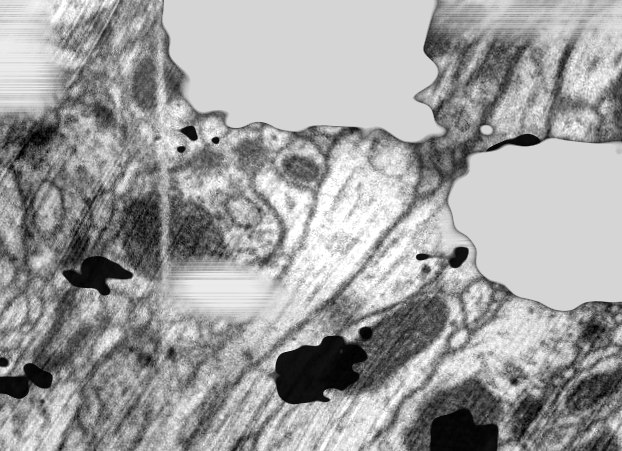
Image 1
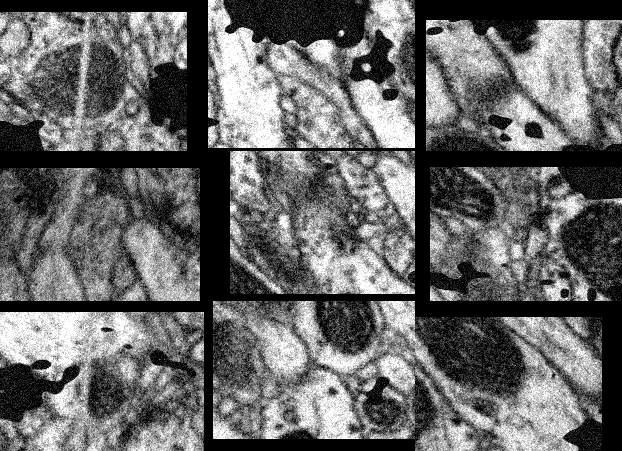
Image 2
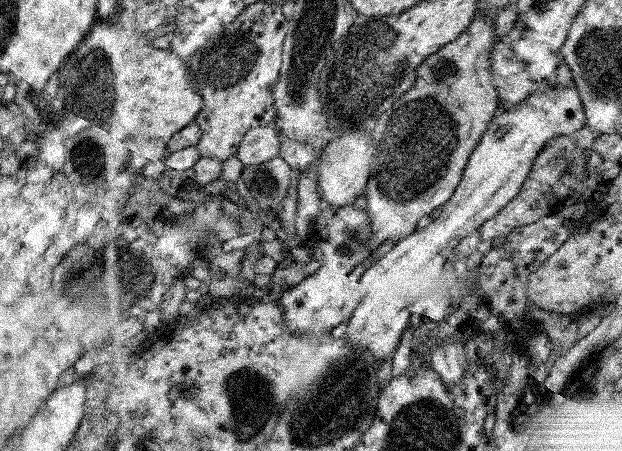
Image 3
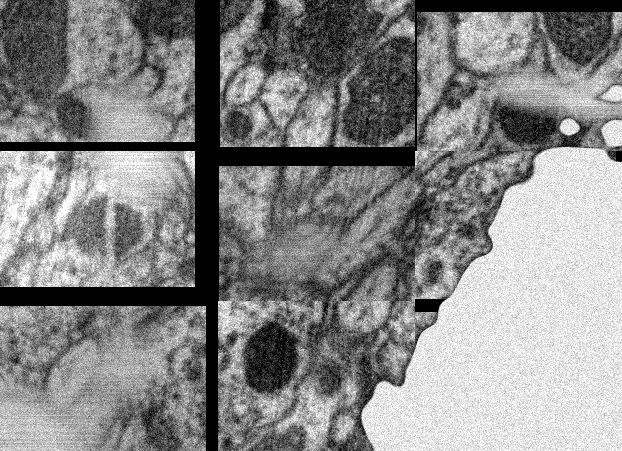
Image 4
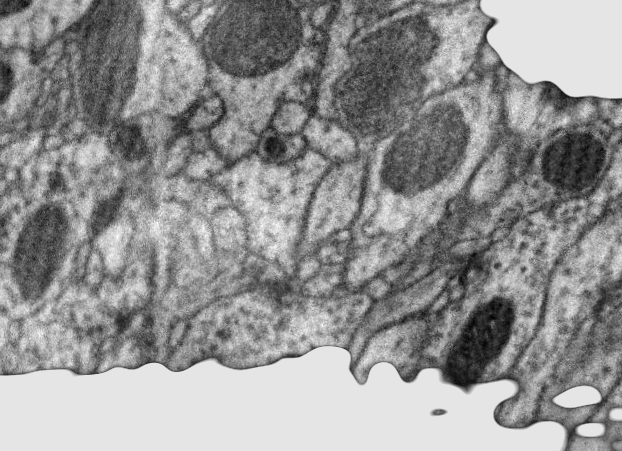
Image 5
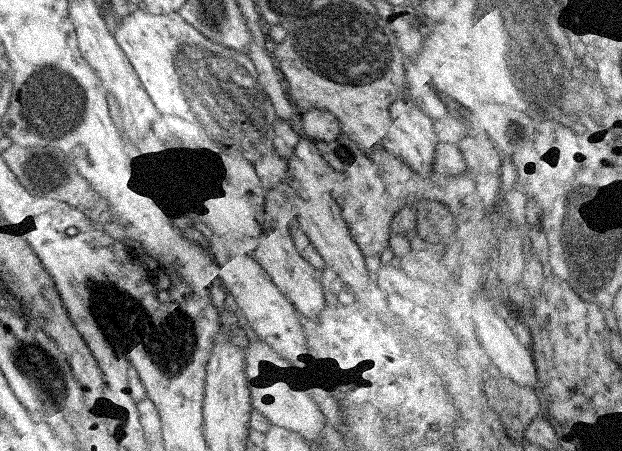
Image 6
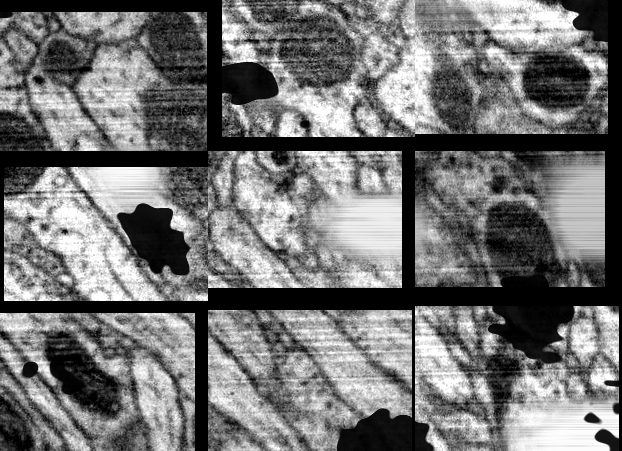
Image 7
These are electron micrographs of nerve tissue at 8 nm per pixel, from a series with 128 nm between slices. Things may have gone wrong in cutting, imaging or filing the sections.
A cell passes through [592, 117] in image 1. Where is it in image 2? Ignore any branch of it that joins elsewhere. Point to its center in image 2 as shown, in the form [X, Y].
[281, 58]

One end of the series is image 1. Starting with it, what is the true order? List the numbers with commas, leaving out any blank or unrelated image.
1, 2, 3, 4, 5, 6, 7

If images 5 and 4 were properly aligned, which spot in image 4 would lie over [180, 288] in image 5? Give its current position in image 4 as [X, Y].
[130, 263]

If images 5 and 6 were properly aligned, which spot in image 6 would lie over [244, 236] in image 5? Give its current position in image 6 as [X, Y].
[393, 240]

